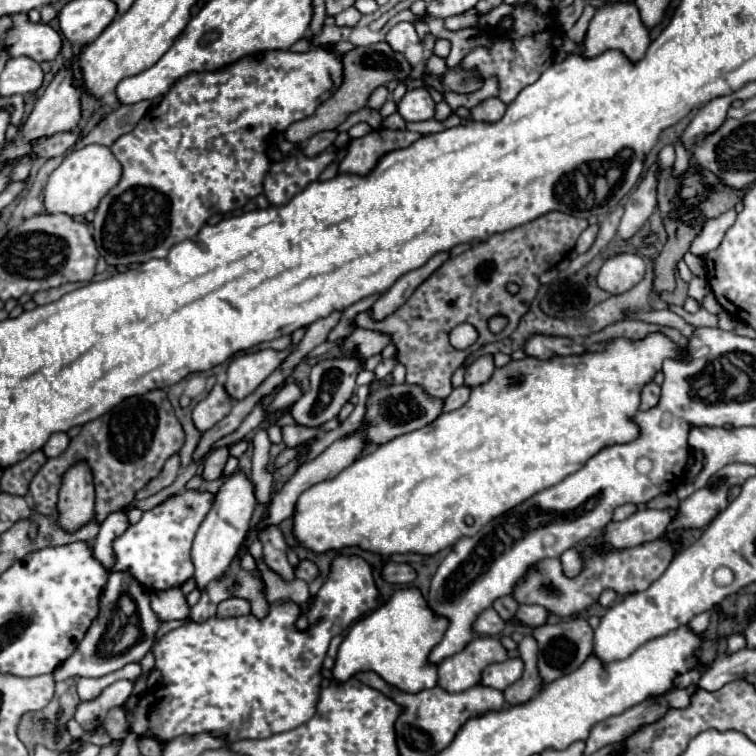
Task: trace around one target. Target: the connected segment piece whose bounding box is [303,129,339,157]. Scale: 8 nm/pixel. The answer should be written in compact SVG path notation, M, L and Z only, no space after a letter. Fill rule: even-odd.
M331 129L331 131L323 131L323 133L317 133L315 137L311 137L307 143L305 143L305 147L303 147L303 153L305 155L309 155L309 157L313 157L313 155L317 155L317 153L321 153L323 149L327 149L333 141L335 141L335 137L337 137L337 129Z

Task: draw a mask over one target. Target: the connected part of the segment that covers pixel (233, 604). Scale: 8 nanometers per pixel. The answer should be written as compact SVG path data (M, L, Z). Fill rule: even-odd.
M227 599L219 605L217 617L241 617L249 613L251 613L251 605L245 599Z

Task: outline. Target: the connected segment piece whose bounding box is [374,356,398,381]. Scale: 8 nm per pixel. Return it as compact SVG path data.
M393 356L392 358L386 360L382 360L374 370L376 380L383 380L388 374L393 371L397 363L398 361L396 356Z

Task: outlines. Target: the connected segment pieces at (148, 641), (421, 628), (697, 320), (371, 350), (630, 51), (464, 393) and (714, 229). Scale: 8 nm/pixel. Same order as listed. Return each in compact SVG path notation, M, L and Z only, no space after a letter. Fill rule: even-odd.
M111 573L107 587L101 595L101 609L99 609L99 617L95 617L95 621L91 623L91 629L85 633L83 641L79 643L79 649L53 673L56 682L72 677L101 677L113 671L123 669L129 663L141 663L141 659L147 655L147 651L153 647L153 639L157 629L161 627L159 617L153 613L151 605L149 605L149 593L127 573Z
M401 589L393 597L377 607L373 613L359 619L347 633L339 647L339 657L333 667L333 677L337 681L347 681L357 671L375 671L389 685L417 693L437 685L437 667L429 663L431 649L441 641L447 629L447 619L437 617L427 607L419 589Z
M671 305L671 310L681 315L687 323L691 323L691 325L695 325L695 327L717 327L717 317L711 315L711 313L707 313L705 309L699 309L697 313L687 313L685 309Z
M357 327L343 343L341 353L355 353L361 359L369 359L375 353L381 353L383 347L387 347L391 343L391 335L389 333L381 333L381 331L373 331L373 329L363 329Z
M607 1L601 9L597 9L597 13L593 15L593 19L589 23L589 29L587 29L587 35L585 35L583 55L595 57L595 55L599 55L607 49L619 49L631 61L637 61L645 55L649 43L651 43L649 29L643 25L637 5L633 1Z
M461 385L461 387L453 389L453 391L451 391L451 395L445 399L443 411L453 411L453 409L459 409L463 403L467 403L469 393L471 393L471 389L469 389L467 385Z
M729 209L729 211L721 213L721 217L707 219L701 235L693 239L689 251L691 251L693 255L697 255L697 257L703 257L703 255L707 255L709 251L717 249L719 243L723 241L725 231L735 223L735 217L737 217L737 211L735 211L735 209Z

